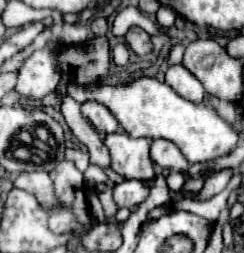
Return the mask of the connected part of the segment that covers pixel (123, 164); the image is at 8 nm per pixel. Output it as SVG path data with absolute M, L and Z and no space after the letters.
M108 134L104 144L110 150L110 168L126 180L152 180L154 160L150 158L150 142L146 138L130 138L128 134Z

